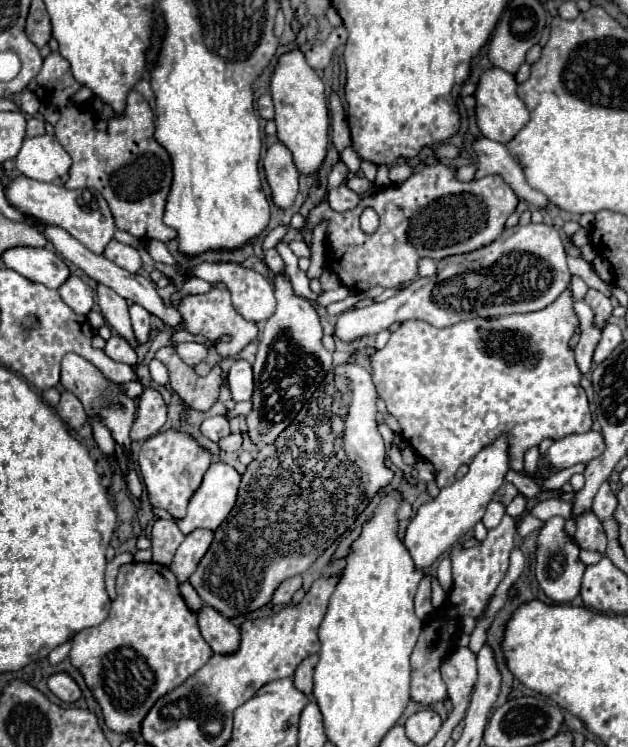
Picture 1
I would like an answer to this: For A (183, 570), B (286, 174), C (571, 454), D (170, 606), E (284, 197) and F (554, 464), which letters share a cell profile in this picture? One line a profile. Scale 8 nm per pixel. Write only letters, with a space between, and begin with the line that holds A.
A
B E
C F
D

